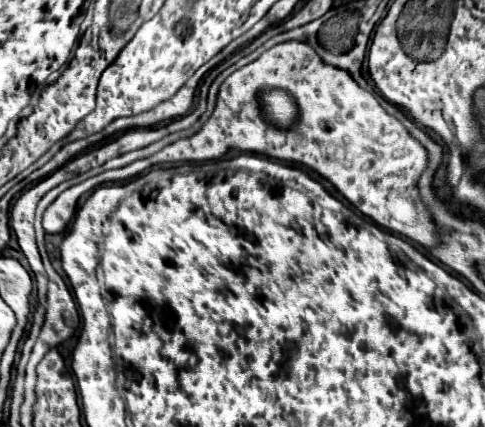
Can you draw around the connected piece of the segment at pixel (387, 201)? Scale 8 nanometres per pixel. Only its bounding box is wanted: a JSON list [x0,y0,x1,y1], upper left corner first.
[42,41,438,247]

